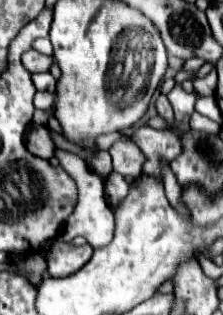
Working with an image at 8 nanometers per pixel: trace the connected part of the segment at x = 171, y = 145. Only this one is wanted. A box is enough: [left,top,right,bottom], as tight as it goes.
[132,125,182,177]

